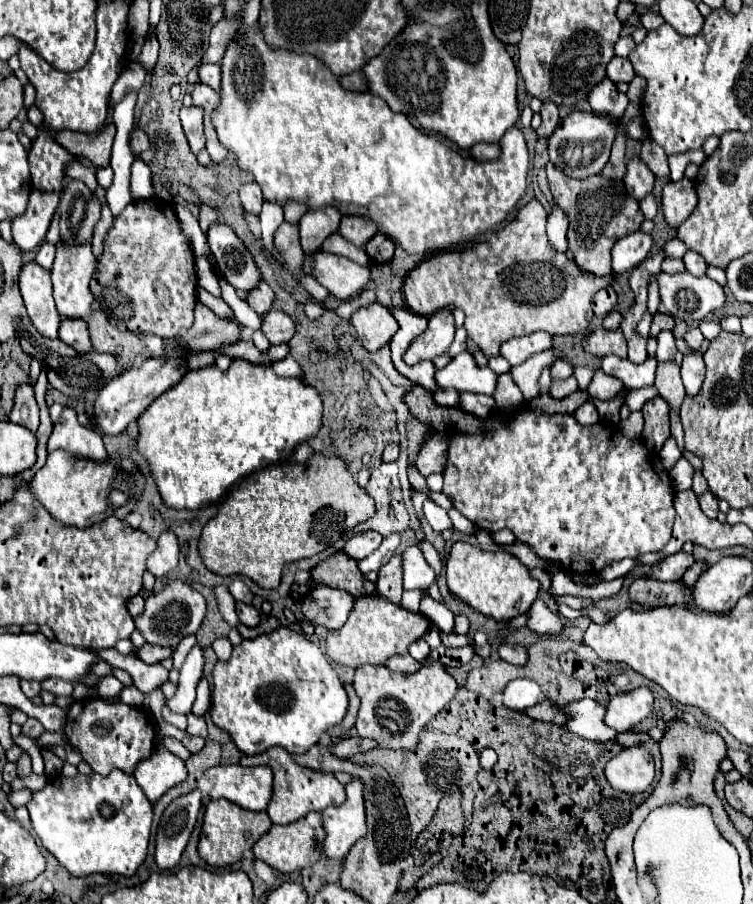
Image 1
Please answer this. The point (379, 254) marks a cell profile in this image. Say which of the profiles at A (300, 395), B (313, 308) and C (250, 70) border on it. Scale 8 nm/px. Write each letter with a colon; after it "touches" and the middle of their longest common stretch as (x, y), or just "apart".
A: apart
B: apart
C: touches (388, 237)

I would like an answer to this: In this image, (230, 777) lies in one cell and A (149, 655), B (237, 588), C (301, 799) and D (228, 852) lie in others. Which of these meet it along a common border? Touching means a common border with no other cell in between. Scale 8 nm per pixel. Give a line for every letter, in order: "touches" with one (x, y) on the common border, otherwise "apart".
A: apart
B: apart
C: touches (272, 775)
D: touches (239, 805)

